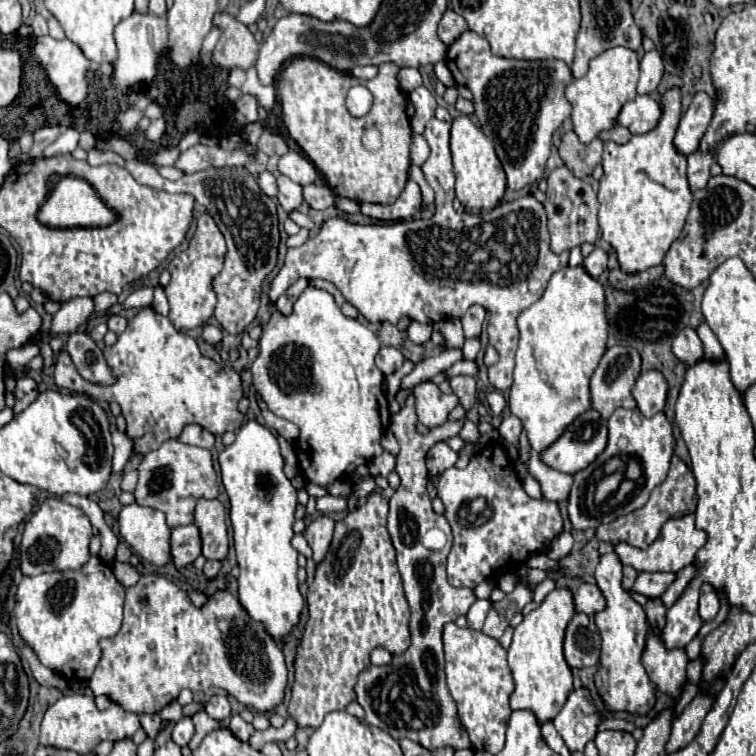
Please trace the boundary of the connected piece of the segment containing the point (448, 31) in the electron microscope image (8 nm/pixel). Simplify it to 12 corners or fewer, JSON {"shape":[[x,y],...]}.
{"shape":[[453,10],[439,22],[439,38],[451,44],[465,30],[467,22]]}

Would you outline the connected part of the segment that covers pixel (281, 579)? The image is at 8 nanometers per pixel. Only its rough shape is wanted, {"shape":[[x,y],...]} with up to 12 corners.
{"shape":[[257,420],[219,454],[239,602],[281,642],[303,612],[297,490]]}

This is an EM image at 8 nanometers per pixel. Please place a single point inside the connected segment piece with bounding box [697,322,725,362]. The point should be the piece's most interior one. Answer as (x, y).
(713, 352)

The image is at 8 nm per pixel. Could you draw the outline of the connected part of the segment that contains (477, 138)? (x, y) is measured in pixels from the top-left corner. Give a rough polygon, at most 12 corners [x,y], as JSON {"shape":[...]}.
{"shape":[[469,116],[453,120],[450,151],[465,210],[493,210],[505,172]]}

